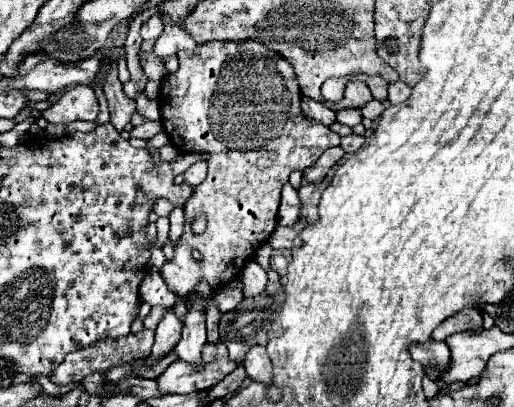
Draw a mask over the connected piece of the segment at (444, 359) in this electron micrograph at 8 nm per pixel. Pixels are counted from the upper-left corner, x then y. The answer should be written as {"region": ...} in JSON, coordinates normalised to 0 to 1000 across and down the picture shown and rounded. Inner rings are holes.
{"region":[[[833,835],[825,845],[802,845],[798,870],[809,889],[817,889],[833,909],[833,924],[840,924],[840,929],[848,914],[864,914],[875,889],[872,850],[864,840],[848,840],[848,835]],[[844,894],[852,899],[848,909],[840,909]]]}

